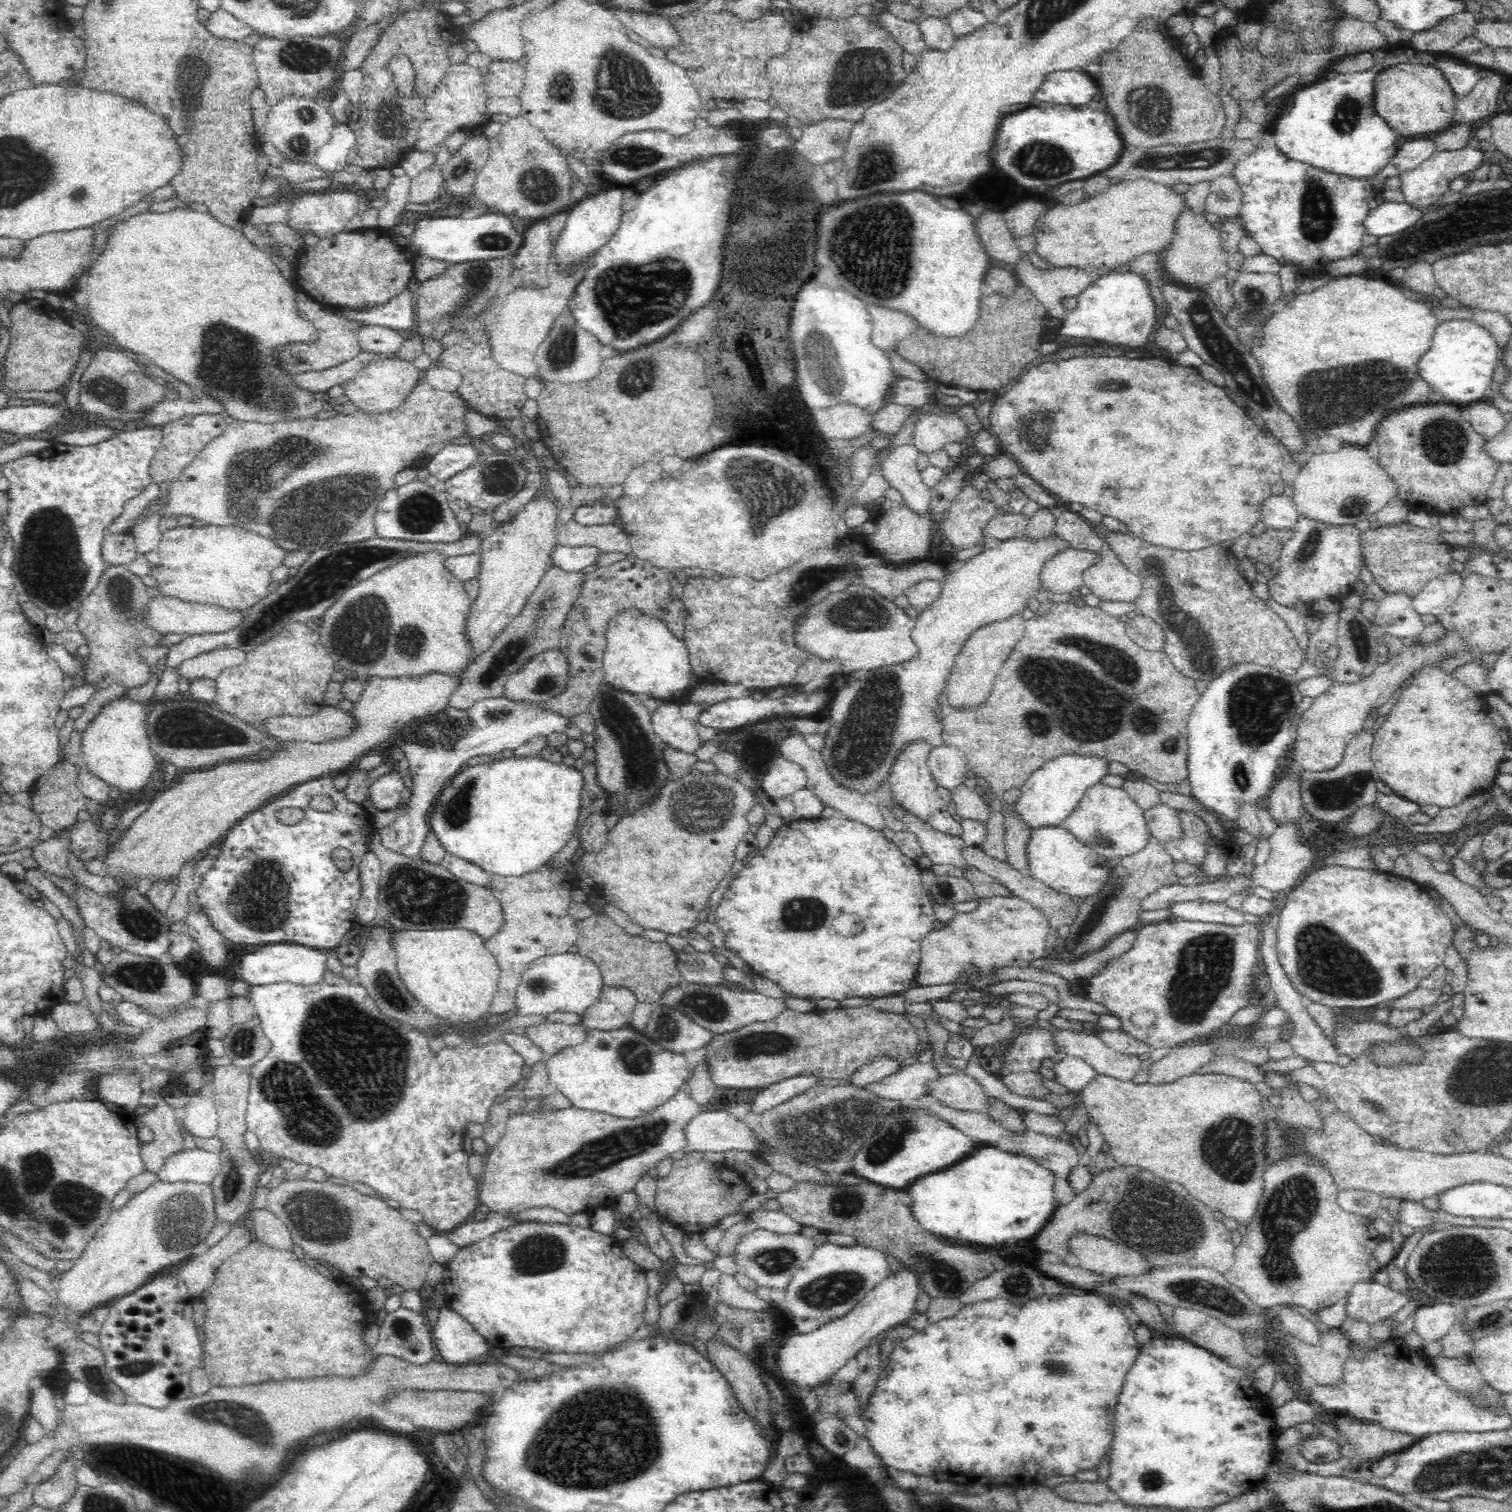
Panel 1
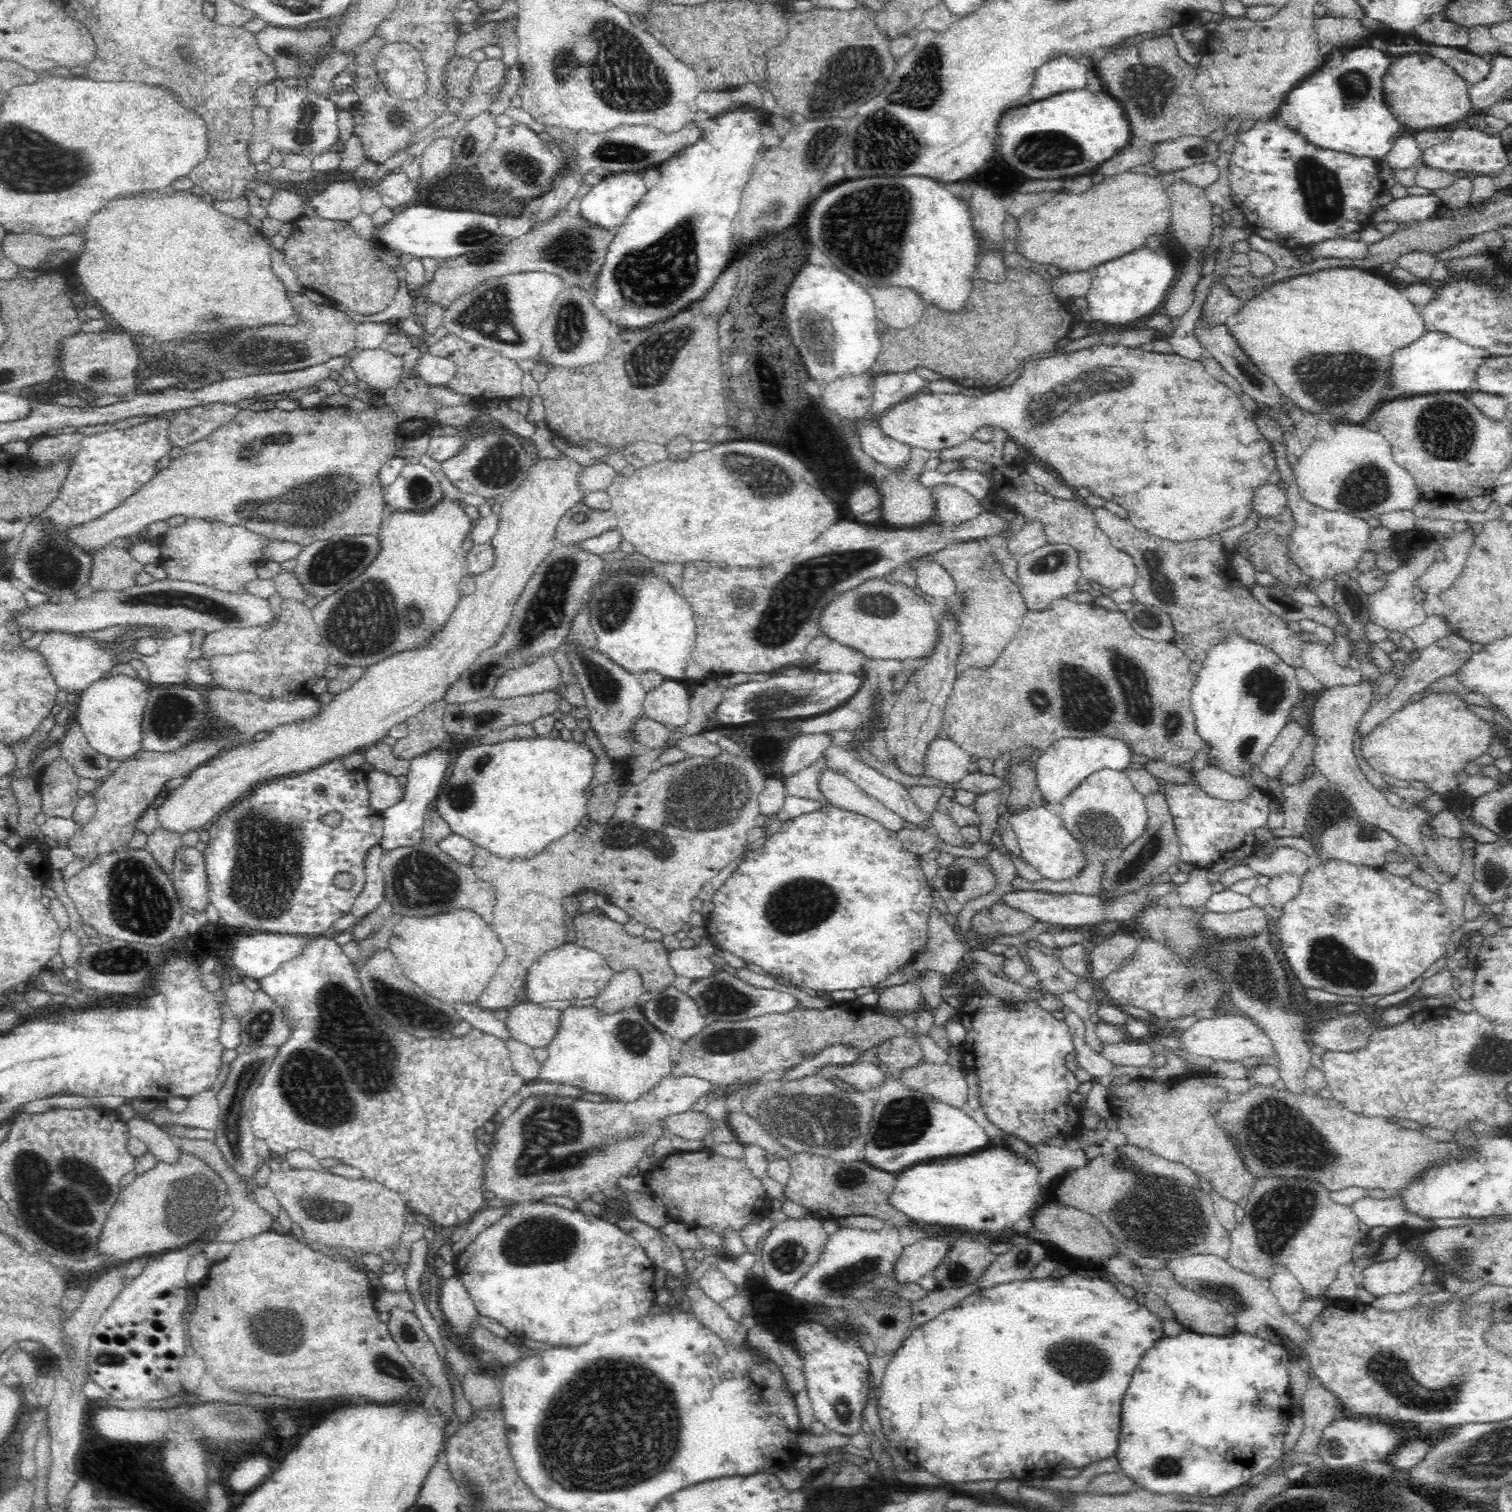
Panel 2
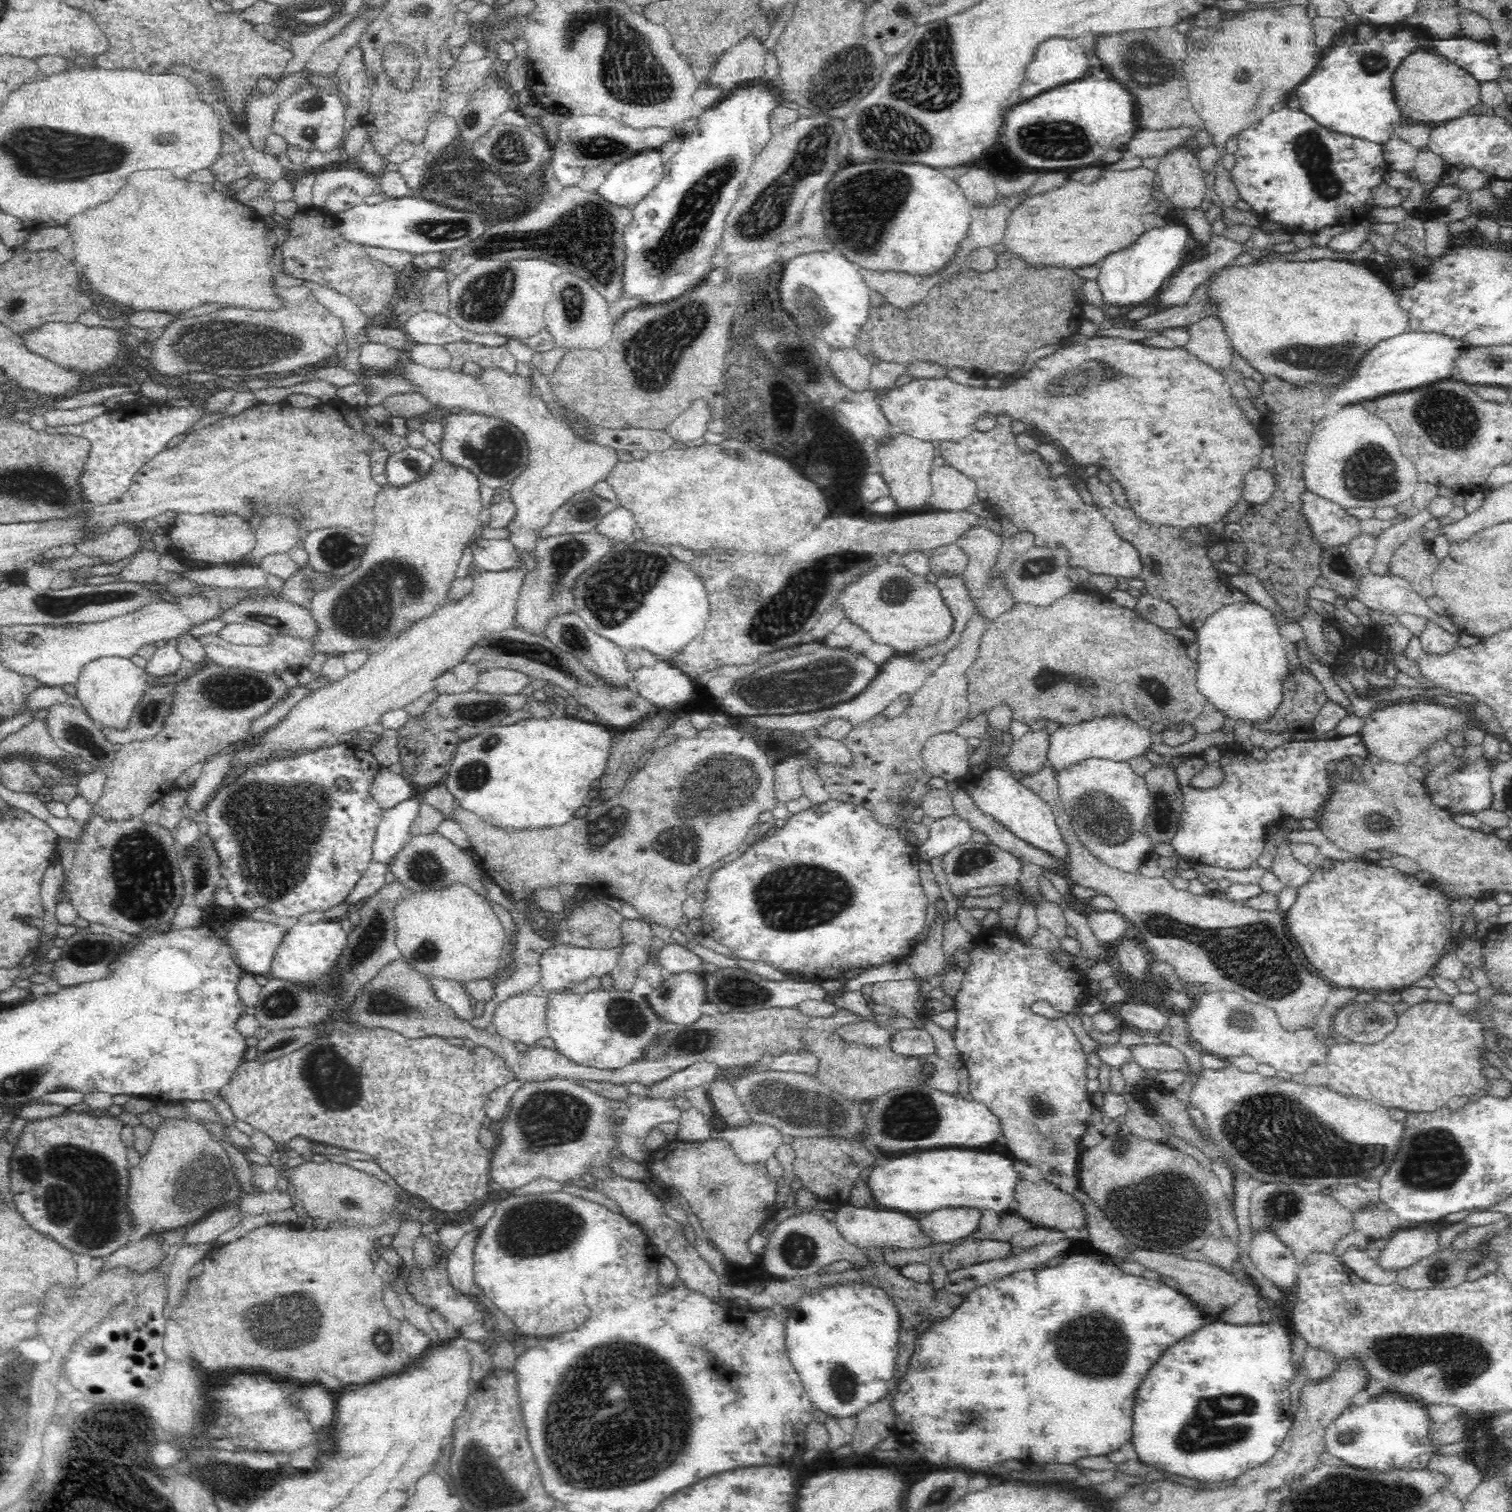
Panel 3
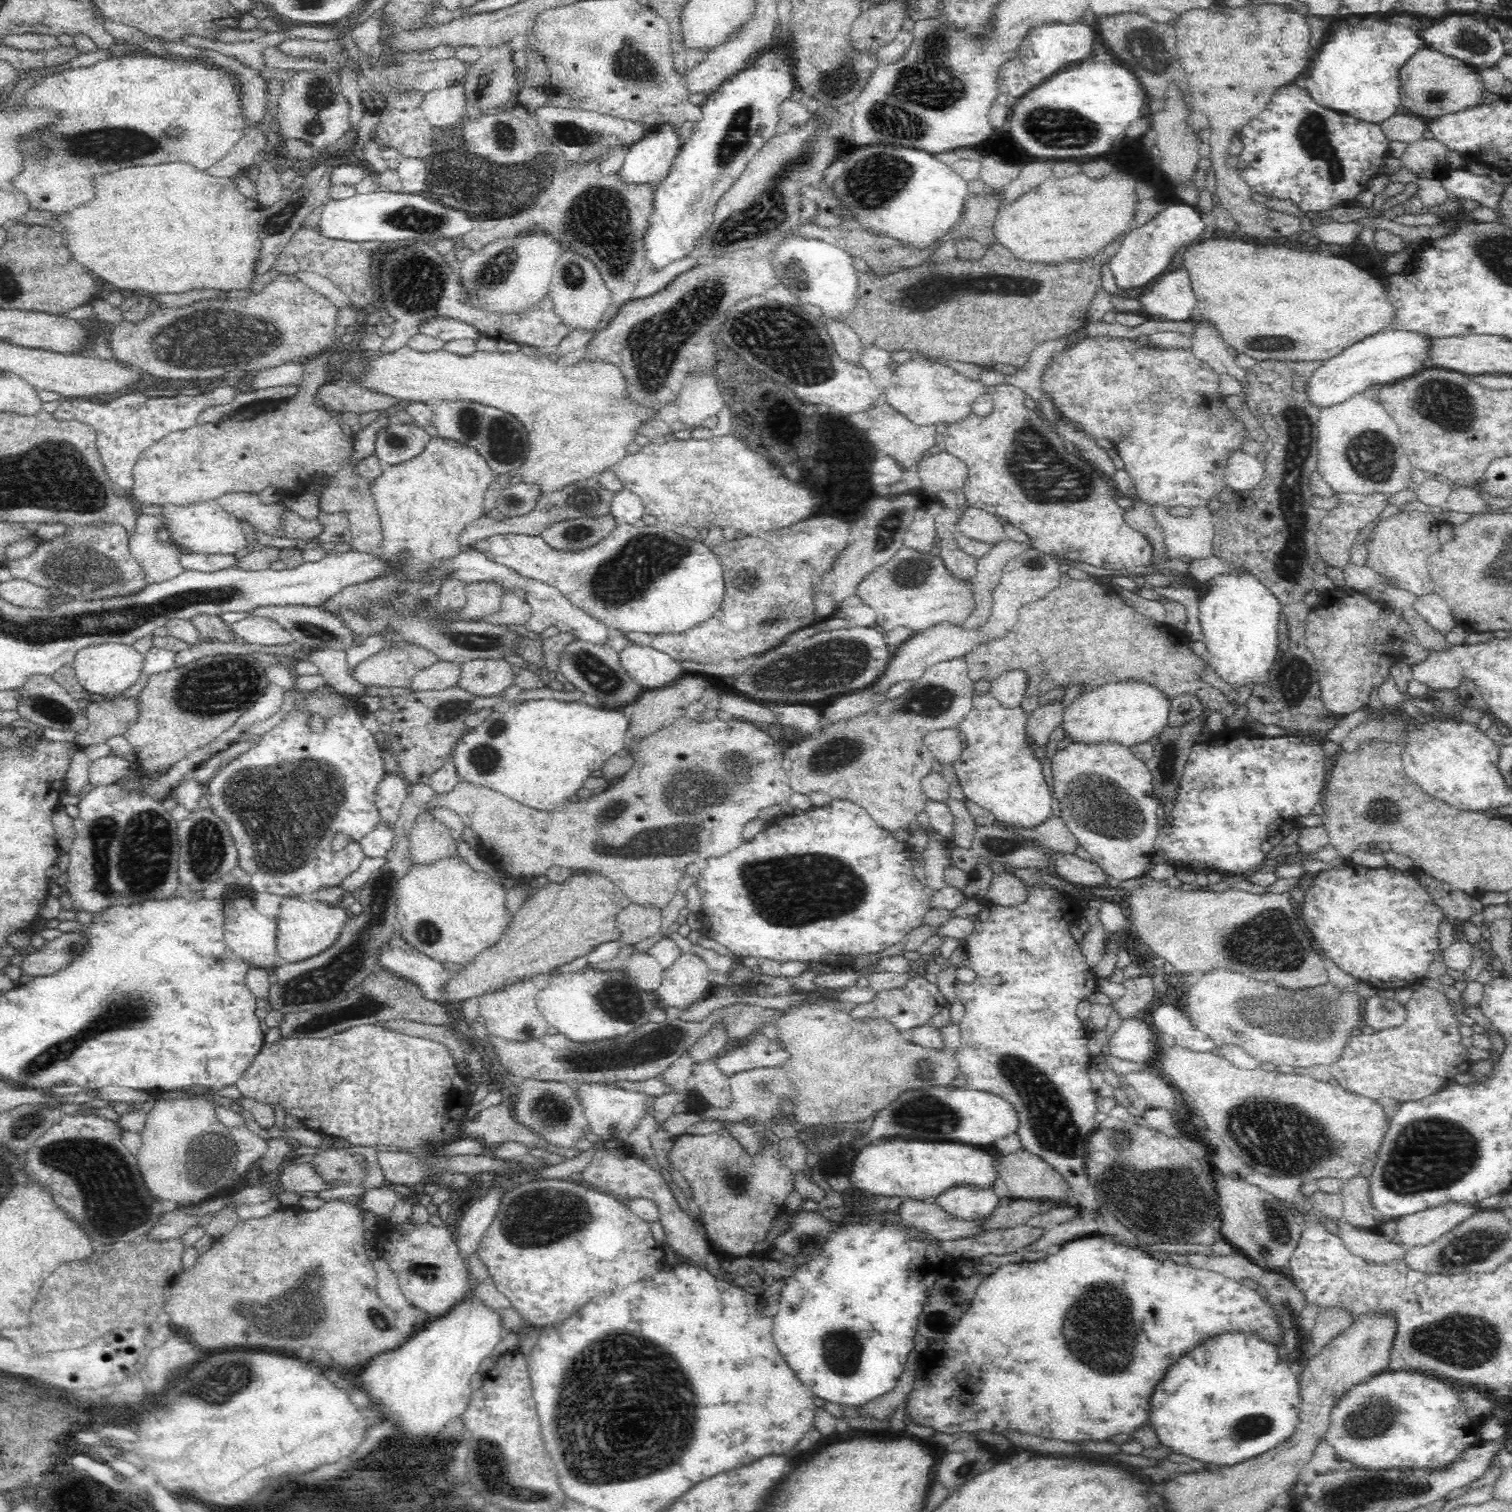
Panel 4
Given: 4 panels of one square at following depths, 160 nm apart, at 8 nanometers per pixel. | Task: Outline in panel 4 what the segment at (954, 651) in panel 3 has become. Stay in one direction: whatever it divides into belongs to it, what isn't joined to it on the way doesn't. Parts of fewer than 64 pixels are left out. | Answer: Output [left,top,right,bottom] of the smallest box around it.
[782,539,1030,835]

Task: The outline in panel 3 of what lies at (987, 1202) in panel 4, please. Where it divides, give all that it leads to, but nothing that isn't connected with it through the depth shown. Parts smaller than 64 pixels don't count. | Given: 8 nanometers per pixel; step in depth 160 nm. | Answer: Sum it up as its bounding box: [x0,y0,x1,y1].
[916,1205,982,1244]

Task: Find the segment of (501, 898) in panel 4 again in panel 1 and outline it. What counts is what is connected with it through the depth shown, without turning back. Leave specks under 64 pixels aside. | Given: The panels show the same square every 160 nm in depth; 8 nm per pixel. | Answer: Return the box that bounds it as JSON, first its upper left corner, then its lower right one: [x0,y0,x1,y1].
[391,927,500,1032]

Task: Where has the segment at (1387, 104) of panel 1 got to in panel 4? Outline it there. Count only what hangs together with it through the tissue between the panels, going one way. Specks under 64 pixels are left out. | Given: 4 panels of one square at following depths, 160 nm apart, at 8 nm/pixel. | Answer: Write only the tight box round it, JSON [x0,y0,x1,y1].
[1399,49,1487,120]

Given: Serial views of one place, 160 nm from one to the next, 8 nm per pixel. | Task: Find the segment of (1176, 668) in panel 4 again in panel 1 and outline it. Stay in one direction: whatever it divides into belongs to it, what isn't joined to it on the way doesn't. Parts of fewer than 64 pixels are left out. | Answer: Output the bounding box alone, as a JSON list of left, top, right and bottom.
[942,603,1200,862]

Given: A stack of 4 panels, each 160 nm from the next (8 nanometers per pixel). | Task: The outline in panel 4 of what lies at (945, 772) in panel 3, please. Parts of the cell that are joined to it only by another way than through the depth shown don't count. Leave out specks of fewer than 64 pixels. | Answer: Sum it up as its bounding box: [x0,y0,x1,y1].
[923,727,963,764]

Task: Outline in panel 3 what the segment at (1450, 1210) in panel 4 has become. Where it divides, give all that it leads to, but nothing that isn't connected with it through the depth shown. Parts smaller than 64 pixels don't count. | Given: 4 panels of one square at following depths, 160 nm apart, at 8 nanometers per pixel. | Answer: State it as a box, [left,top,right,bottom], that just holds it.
[1378,1221,1448,1269]

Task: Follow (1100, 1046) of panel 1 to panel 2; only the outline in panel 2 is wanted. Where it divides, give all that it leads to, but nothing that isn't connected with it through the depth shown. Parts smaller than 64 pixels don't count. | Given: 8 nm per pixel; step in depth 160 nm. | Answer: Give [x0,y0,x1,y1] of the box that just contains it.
[1102,1040,1154,1067]

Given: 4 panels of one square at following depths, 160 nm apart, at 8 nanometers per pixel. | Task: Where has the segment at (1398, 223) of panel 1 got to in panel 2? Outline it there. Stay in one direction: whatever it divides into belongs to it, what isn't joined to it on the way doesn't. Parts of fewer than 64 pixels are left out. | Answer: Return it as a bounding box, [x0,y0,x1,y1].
[1372,194,1444,224]

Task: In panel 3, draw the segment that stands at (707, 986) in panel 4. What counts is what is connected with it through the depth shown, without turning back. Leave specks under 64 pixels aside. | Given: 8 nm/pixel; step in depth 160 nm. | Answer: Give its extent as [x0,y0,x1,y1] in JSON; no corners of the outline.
[647,973,706,1025]

